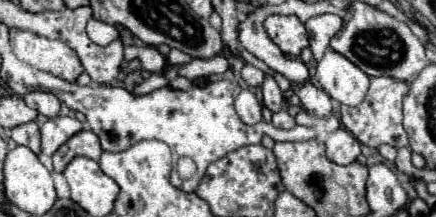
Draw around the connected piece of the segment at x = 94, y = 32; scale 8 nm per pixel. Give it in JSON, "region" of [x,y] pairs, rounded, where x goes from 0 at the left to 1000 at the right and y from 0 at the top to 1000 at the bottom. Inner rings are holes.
{"region":[[[206,92],[197,147],[202,147],[206,184],[220,194],[225,212],[248,212],[257,184],[271,175],[271,138],[261,120],[239,111],[239,101],[225,101],[225,92]]]}

